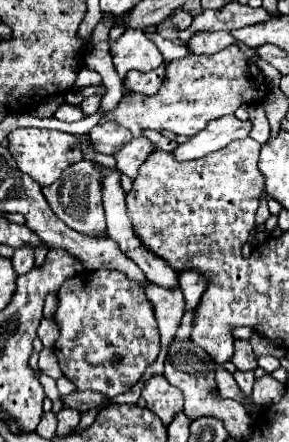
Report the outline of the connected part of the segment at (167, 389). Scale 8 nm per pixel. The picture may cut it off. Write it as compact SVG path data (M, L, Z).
M152 376L144 388L142 398L146 400L146 408L152 410L166 426L174 420L174 414L182 412L184 398L176 386L170 386L164 376Z

